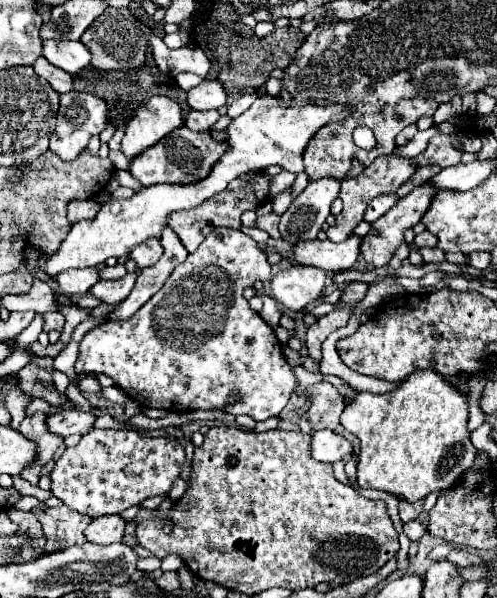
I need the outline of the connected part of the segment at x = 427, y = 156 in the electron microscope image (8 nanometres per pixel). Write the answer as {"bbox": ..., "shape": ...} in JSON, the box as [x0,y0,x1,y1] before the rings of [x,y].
{"bbox":[412,131,462,167],"shape":[[[438,131],[432,141],[428,143],[426,151],[422,151],[420,155],[416,155],[412,159],[412,163],[416,167],[420,165],[438,165],[438,167],[452,167],[458,165],[462,161],[462,151],[458,147],[454,147],[450,133],[442,133]]]}

